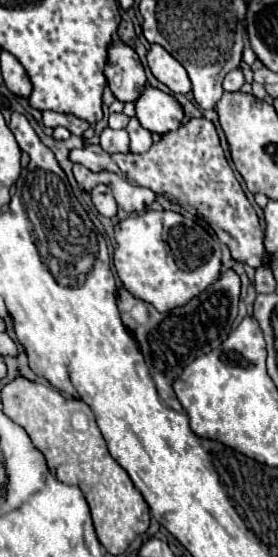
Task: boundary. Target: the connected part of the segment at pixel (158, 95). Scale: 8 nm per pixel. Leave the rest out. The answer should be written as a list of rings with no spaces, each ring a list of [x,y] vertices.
[[[146,86],[140,98],[136,100],[136,118],[144,128],[148,128],[154,134],[166,134],[170,130],[176,130],[182,124],[182,106],[172,96],[158,88]]]

